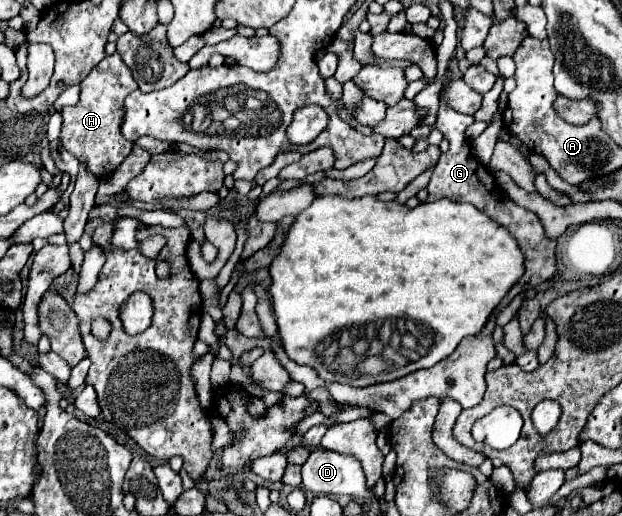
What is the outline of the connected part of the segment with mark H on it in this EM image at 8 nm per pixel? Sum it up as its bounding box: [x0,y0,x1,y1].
[61,52,137,178]

